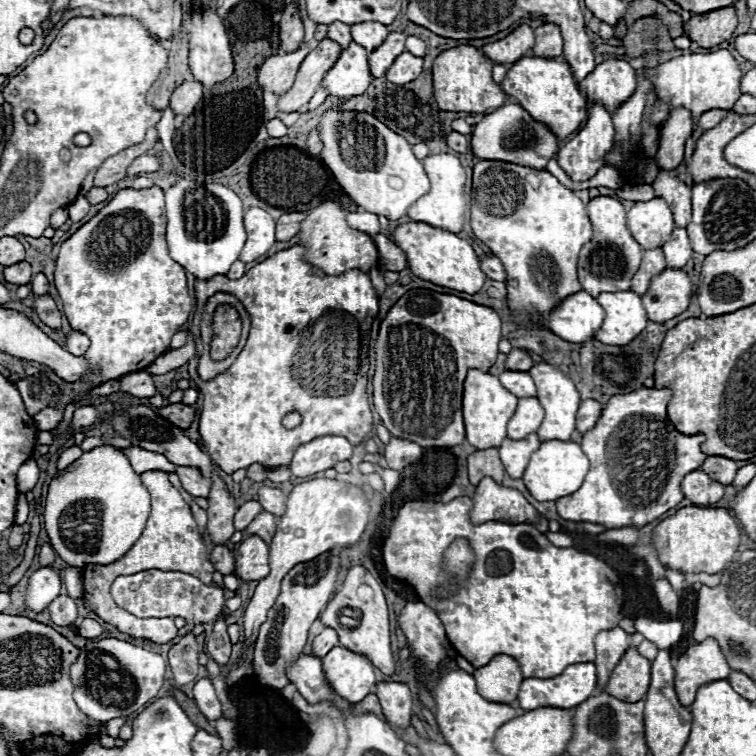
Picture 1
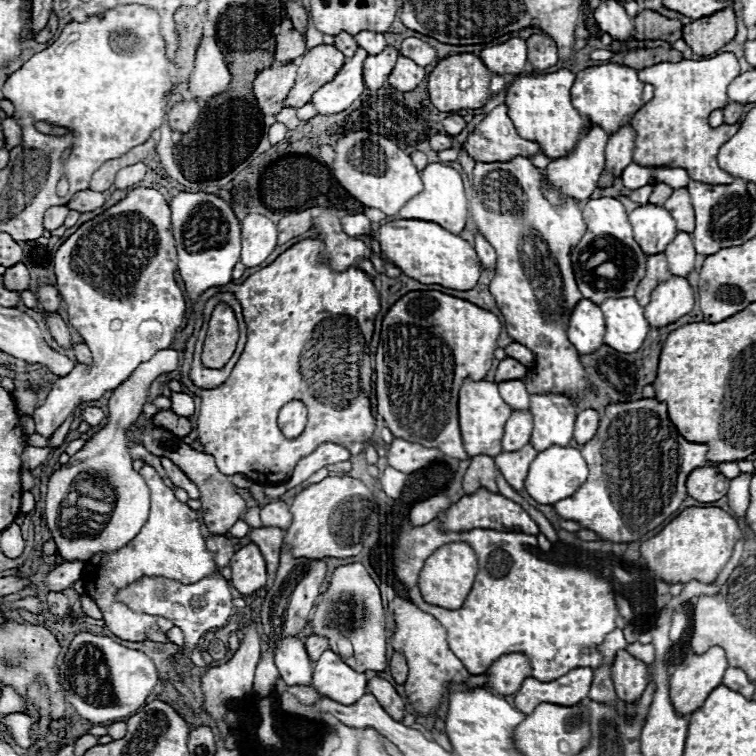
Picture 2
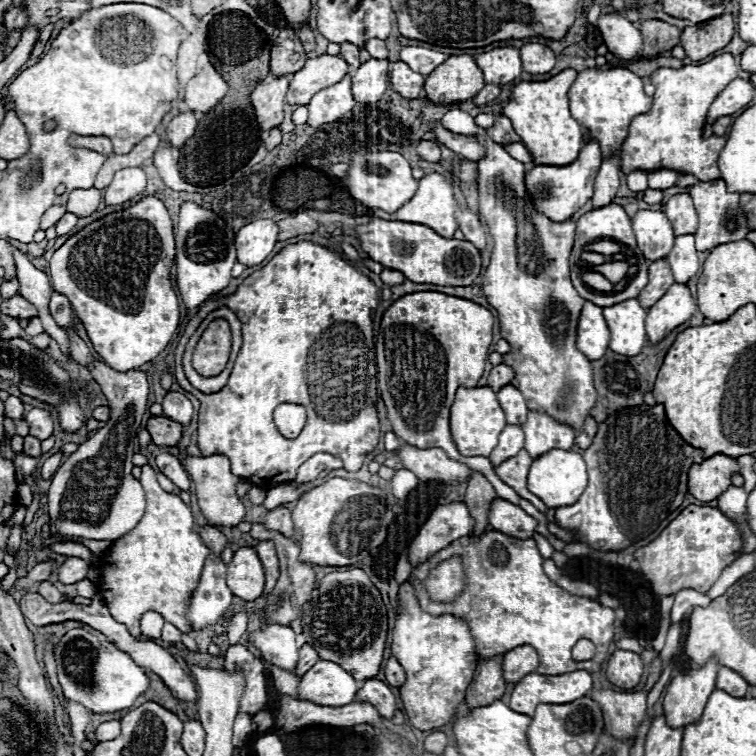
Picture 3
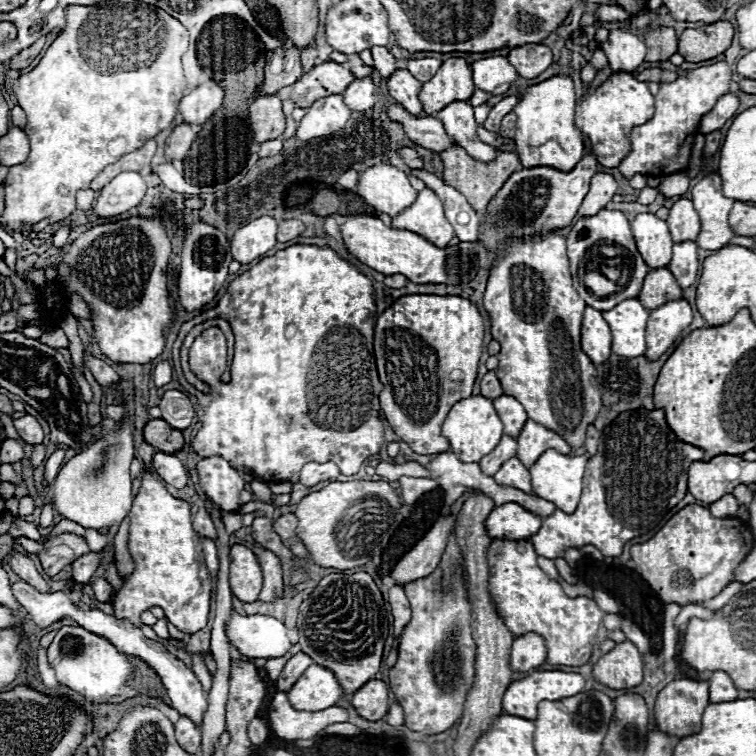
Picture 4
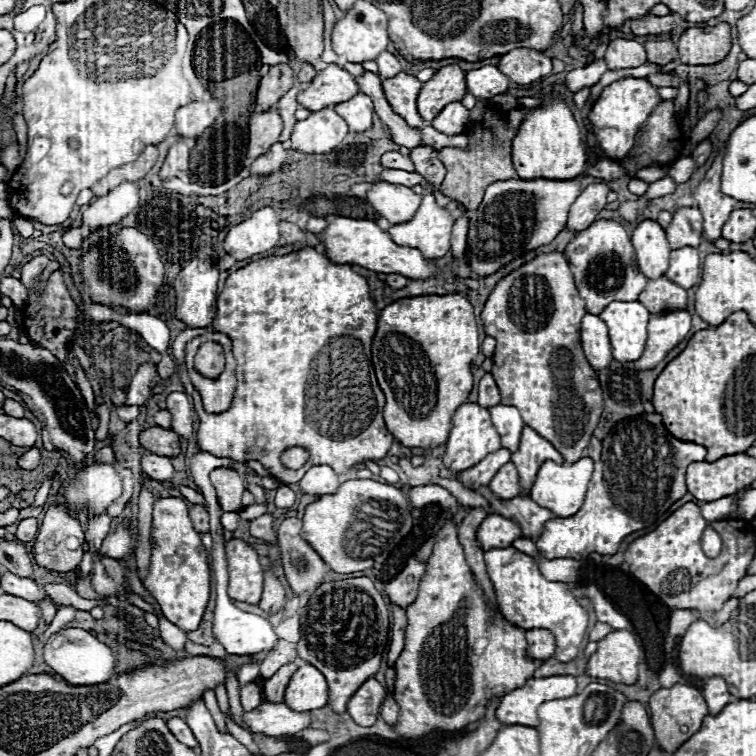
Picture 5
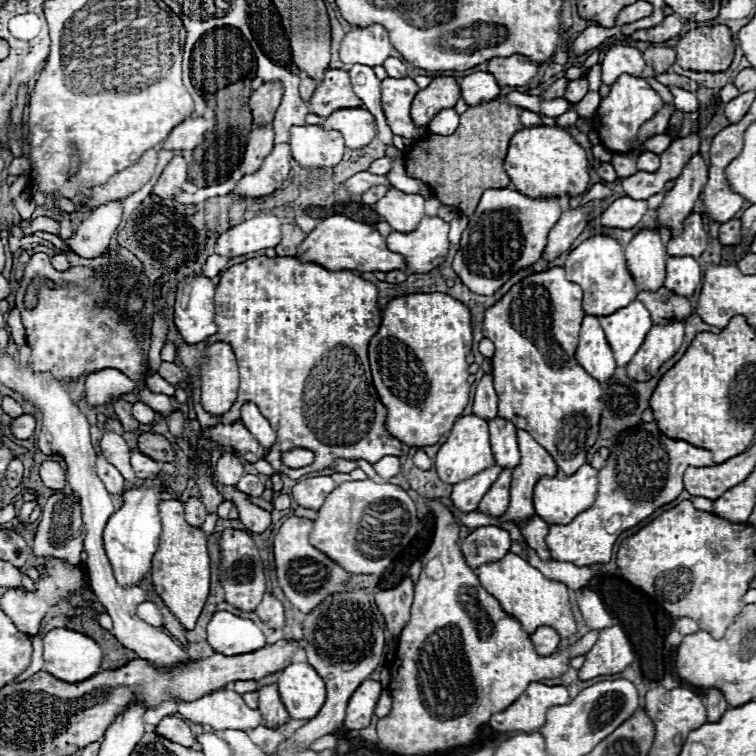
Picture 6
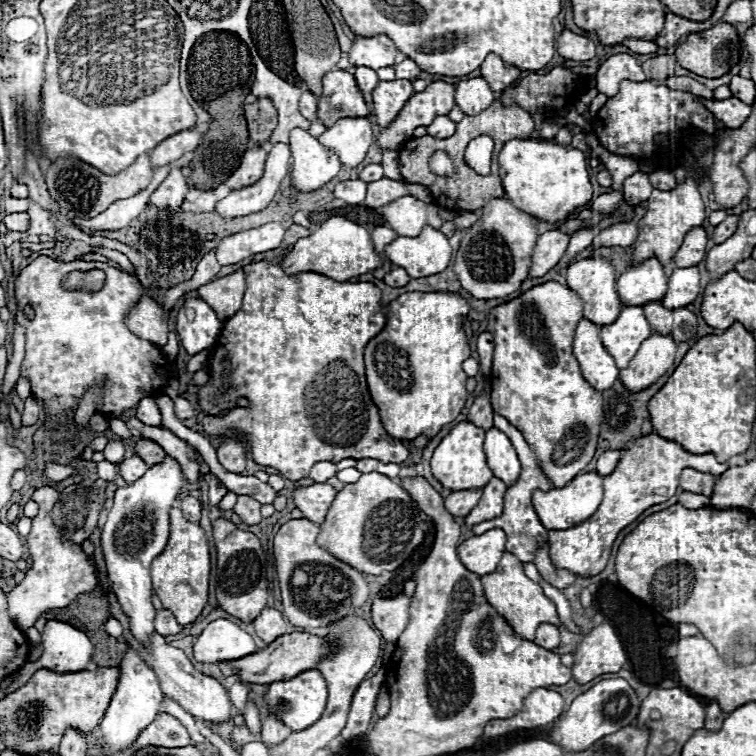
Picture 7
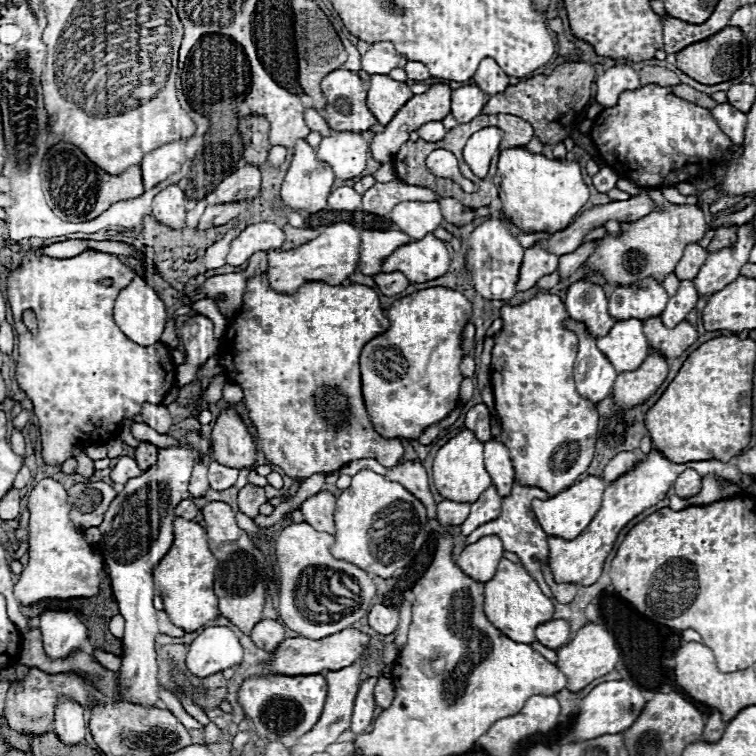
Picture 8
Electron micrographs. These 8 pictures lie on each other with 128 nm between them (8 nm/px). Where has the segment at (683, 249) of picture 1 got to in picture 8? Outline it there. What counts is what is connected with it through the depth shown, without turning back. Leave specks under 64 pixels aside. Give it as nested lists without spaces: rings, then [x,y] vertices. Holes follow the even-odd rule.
[[[680,280],[680,288],[676,290],[674,296],[670,296],[664,312],[660,314],[662,322],[668,328],[674,328],[676,324],[686,320],[686,314],[696,306],[698,302],[698,292],[694,288],[692,280]]]

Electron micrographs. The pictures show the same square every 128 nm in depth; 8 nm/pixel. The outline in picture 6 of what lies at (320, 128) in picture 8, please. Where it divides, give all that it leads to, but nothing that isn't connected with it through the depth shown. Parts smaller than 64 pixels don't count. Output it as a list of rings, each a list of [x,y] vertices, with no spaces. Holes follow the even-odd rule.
[[[302,76],[302,82],[300,82],[300,94],[302,94],[304,102],[310,100],[310,96],[312,96],[312,92],[314,92],[316,86],[318,86],[318,82],[314,82],[310,76]]]

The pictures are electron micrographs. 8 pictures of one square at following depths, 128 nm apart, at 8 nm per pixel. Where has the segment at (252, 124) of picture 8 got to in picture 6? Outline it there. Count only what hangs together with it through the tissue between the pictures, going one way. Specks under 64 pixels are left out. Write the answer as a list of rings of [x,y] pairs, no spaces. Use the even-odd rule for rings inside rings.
[[[264,82],[250,96],[250,108],[256,126],[266,126],[274,118],[274,110],[282,100],[282,84],[280,82]]]

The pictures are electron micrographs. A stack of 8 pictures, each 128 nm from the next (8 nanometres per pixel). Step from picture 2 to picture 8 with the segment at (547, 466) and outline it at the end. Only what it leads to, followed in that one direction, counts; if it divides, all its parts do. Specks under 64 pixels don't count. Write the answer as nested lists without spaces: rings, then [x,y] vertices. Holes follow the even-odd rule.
[[[588,476],[576,484],[572,484],[570,488],[566,488],[564,492],[548,498],[548,500],[534,500],[532,502],[532,510],[540,522],[540,526],[544,528],[546,534],[550,536],[560,536],[560,538],[576,538],[594,518],[594,514],[600,510],[600,502],[602,502],[602,492],[604,492],[606,484],[602,478],[598,476]]]

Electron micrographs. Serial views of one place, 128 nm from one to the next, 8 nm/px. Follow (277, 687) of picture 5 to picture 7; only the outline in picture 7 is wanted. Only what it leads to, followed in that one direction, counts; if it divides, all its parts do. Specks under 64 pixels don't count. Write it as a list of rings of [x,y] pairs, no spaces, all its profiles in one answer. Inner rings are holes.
[[[266,712],[266,716],[262,718],[262,740],[270,748],[280,744],[282,740],[286,740],[290,736],[290,732],[292,730],[274,712]]]

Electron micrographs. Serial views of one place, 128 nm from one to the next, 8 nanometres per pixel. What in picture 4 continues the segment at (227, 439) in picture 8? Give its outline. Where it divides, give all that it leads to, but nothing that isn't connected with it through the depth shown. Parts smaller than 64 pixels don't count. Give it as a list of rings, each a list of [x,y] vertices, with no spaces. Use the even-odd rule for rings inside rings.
[[[210,456],[202,458],[196,464],[198,476],[200,476],[200,488],[206,494],[206,498],[216,504],[222,512],[238,512],[240,510],[240,498],[238,494],[244,490],[246,482],[244,478],[224,460],[222,456]]]

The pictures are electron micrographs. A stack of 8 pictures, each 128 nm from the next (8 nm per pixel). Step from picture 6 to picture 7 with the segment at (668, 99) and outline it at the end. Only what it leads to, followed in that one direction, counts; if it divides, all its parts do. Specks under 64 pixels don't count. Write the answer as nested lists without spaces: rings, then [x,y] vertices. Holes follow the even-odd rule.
[[[630,54],[610,56],[606,62],[600,64],[600,68],[596,72],[596,88],[598,88],[598,92],[606,94],[608,98],[612,98],[618,92],[622,80],[632,80],[632,82],[648,80],[646,74],[642,72],[642,66],[638,64],[638,60]]]

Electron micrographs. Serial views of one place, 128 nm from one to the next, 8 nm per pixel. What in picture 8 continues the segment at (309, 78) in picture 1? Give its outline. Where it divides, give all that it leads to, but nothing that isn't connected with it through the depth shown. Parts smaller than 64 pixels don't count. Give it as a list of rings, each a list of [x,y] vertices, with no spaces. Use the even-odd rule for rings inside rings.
[[[334,70],[322,78],[326,106],[322,116],[338,132],[364,132],[376,118],[366,108],[366,84],[352,70]]]

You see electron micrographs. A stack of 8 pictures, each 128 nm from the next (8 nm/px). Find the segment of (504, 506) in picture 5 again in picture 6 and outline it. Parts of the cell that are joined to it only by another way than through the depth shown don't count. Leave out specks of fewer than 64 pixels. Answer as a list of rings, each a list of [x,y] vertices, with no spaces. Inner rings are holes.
[[[534,514],[534,518],[528,518],[524,524],[518,524],[518,528],[522,530],[528,546],[534,548],[540,558],[544,558],[544,560],[550,558],[548,546],[546,546],[546,542],[544,542],[544,538],[546,538],[546,534],[548,534],[548,528],[550,528],[548,522],[544,522],[542,518],[538,518],[538,516]]]

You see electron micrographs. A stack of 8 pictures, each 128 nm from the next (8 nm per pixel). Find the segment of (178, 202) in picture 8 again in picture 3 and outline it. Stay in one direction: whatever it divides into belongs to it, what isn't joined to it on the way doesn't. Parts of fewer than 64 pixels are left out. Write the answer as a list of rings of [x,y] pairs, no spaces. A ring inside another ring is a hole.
[[[186,110],[186,112],[180,112],[178,116],[174,116],[170,120],[170,124],[166,126],[166,134],[168,134],[170,144],[176,148],[184,146],[184,142],[194,134],[196,124],[198,124],[198,120],[192,110]]]

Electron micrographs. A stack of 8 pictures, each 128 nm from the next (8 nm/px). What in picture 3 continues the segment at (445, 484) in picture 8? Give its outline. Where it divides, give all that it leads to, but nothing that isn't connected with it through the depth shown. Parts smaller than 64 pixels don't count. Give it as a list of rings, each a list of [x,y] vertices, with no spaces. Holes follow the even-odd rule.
[[[462,386],[456,392],[456,400],[454,400],[452,412],[450,412],[450,430],[452,430],[452,438],[462,456],[490,458],[490,450],[494,450],[494,446],[498,446],[498,434],[502,432],[502,426],[506,426],[504,410],[500,408],[500,404],[496,400],[496,392],[490,390],[490,386],[480,386],[480,388]]]

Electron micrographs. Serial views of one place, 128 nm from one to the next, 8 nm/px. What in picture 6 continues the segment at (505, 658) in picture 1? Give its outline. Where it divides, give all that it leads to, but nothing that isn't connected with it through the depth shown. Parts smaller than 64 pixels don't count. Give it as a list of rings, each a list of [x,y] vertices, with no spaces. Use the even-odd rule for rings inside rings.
[[[540,626],[534,634],[530,634],[530,640],[540,656],[550,656],[560,644],[560,636],[550,626]]]

